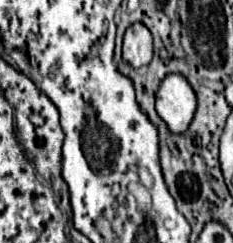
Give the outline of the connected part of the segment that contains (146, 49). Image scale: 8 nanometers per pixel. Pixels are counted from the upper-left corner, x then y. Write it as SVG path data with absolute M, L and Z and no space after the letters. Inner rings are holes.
M133 23L123 41L123 57L129 61L135 69L147 65L153 59L153 35L143 23Z

